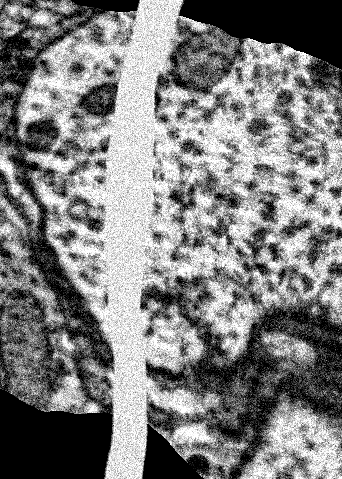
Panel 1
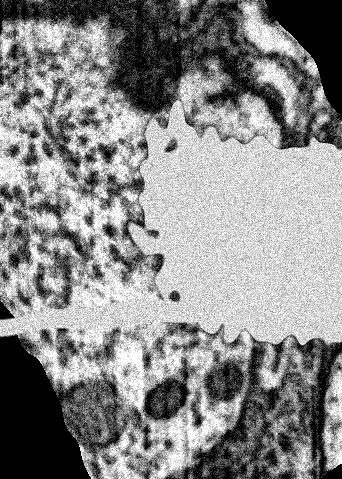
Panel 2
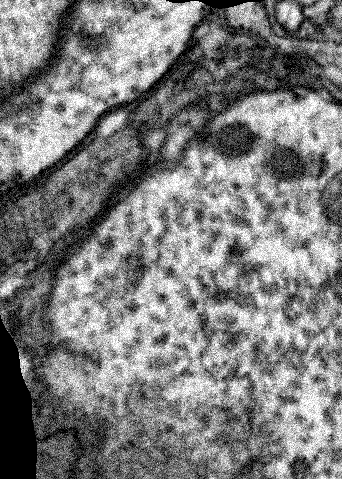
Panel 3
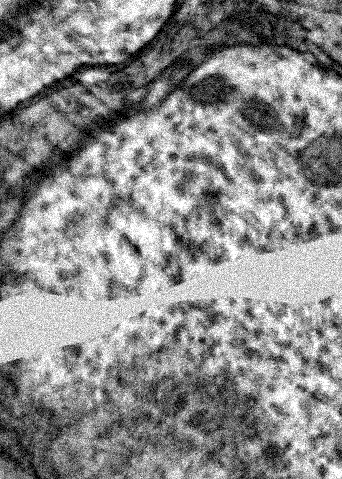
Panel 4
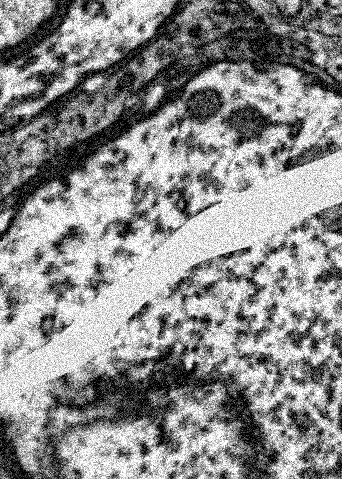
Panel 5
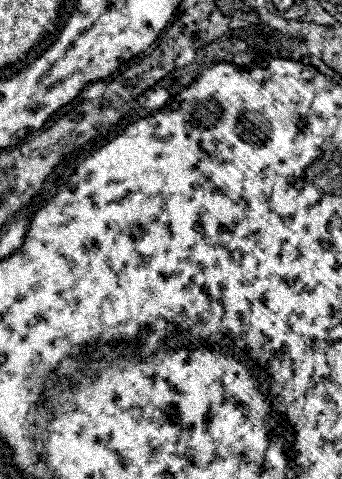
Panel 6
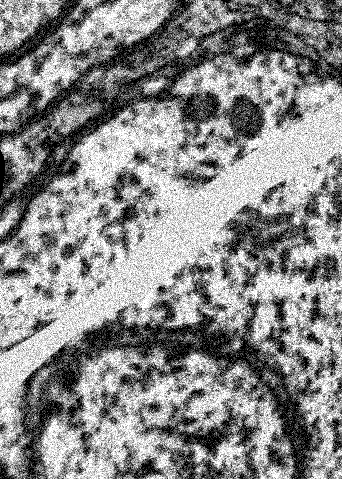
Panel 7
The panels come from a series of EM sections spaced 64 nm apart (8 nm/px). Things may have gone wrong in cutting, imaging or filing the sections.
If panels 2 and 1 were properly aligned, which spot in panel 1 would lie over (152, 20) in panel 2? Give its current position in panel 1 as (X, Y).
(318, 410)

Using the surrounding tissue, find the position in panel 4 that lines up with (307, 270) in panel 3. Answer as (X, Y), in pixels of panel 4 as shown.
(280, 223)

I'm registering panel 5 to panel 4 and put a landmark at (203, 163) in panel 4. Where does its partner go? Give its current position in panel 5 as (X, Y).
(197, 180)

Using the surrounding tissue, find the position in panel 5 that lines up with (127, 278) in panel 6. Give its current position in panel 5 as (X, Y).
(113, 268)

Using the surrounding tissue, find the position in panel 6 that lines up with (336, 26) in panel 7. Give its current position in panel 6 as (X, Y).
(337, 30)

